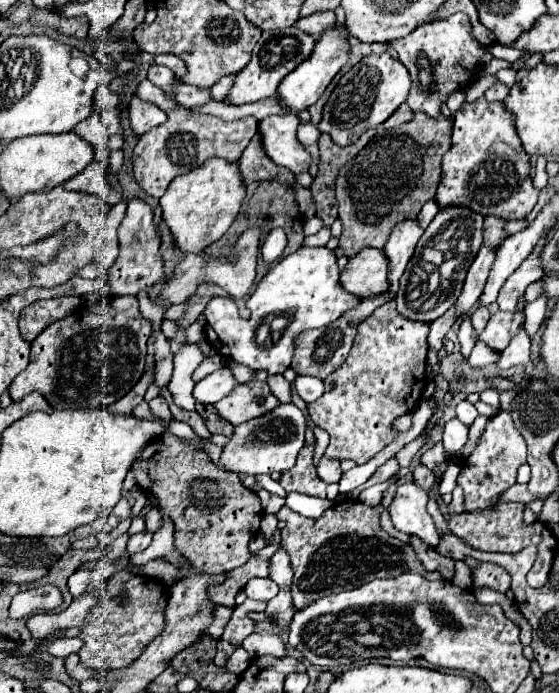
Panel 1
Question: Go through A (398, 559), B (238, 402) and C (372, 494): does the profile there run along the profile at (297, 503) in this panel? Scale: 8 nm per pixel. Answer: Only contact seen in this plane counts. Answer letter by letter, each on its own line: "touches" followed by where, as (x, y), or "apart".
A: touches (304, 515)
B: apart
C: apart

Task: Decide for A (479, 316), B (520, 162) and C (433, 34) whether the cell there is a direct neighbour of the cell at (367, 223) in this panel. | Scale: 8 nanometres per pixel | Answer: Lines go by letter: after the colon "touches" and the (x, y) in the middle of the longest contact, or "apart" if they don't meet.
A: apart
B: touches (442, 156)
C: touches (427, 114)

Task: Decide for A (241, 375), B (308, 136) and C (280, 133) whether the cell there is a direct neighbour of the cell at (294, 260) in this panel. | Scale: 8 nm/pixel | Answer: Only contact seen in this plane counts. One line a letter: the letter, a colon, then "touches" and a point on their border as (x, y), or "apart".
A: touches (244, 365)
B: apart
C: apart

